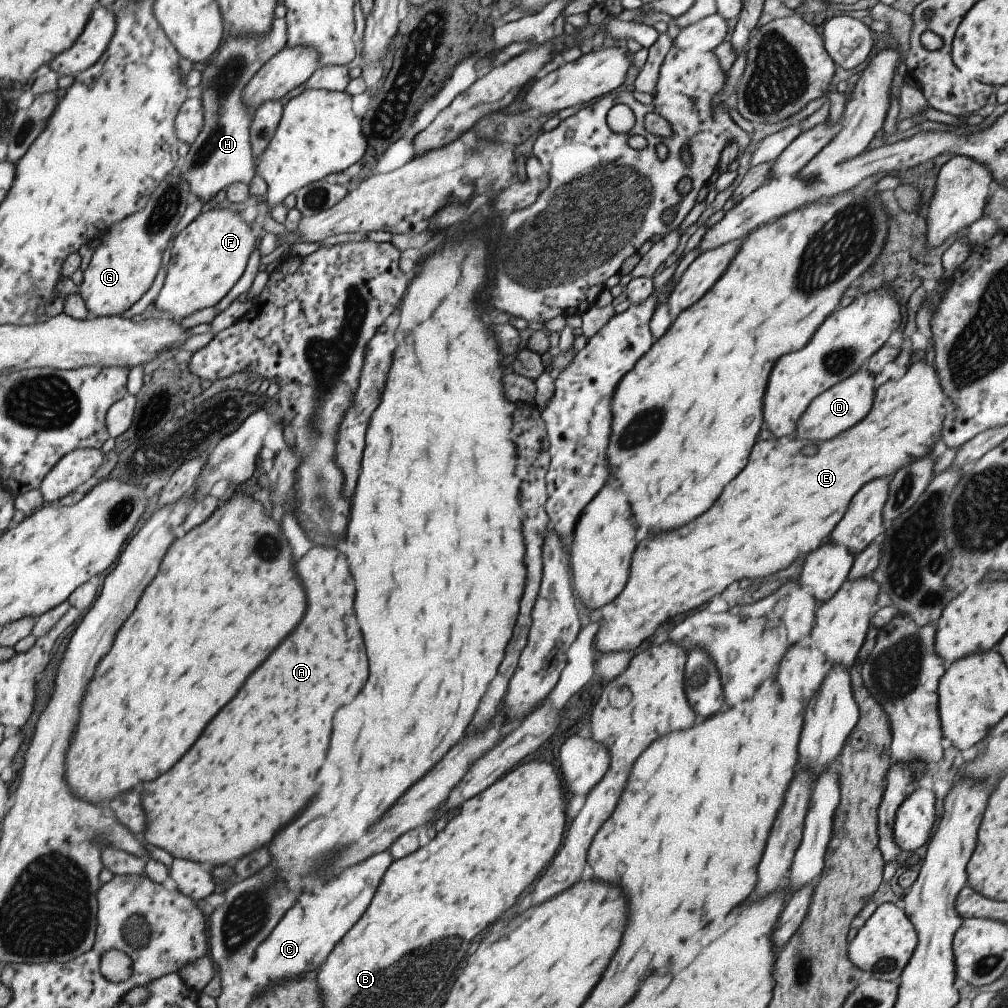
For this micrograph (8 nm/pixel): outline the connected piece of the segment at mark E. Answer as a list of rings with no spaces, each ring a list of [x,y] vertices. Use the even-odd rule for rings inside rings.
[[[921,360],[910,363],[899,380],[888,380],[878,386],[874,396],[875,404],[861,422],[835,438],[815,442],[813,454],[797,452],[795,442],[785,446],[775,446],[775,438],[755,442],[745,468],[721,490],[711,508],[675,530],[643,538],[633,552],[631,572],[621,592],[602,607],[587,612],[589,622],[598,626],[592,636],[596,650],[607,655],[643,647],[641,640],[658,634],[663,627],[659,624],[669,616],[673,618],[681,614],[680,618],[689,610],[705,604],[713,594],[725,590],[731,582],[773,574],[797,556],[815,550],[841,520],[853,492],[857,492],[865,480],[893,474],[903,464],[931,453],[940,436],[944,414],[954,408],[951,399],[940,389],[934,367]]]

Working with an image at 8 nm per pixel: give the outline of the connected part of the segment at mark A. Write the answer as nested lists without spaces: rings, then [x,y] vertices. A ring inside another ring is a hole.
[[[315,545],[295,564],[295,572],[301,578],[303,588],[305,588],[305,596],[307,596],[307,610],[305,610],[305,616],[301,618],[301,622],[297,624],[297,628],[267,656],[267,660],[261,666],[257,666],[247,676],[247,680],[243,682],[239,692],[213,716],[213,720],[209,722],[209,730],[201,732],[197,742],[185,752],[185,756],[181,756],[181,760],[173,766],[173,770],[167,770],[159,778],[141,784],[141,808],[143,808],[145,820],[147,820],[146,827],[142,832],[143,838],[146,844],[162,848],[174,859],[193,860],[196,863],[205,862],[205,864],[217,866],[217,864],[227,864],[229,860],[237,860],[237,858],[241,858],[241,856],[245,856],[245,854],[249,854],[261,846],[267,846],[271,842],[271,838],[275,836],[275,832],[279,828],[283,828],[295,814],[299,814],[299,810],[303,810],[307,806],[307,802],[313,798],[313,794],[317,792],[317,782],[313,782],[313,780],[315,780],[317,768],[321,766],[321,762],[325,758],[325,750],[329,744],[327,736],[331,730],[331,714],[337,706],[351,702],[367,678],[367,660],[365,660],[365,652],[363,652],[361,632],[359,632],[359,626],[357,626],[355,616],[353,616],[355,588],[353,588],[353,578],[349,574],[345,556],[333,548]]]

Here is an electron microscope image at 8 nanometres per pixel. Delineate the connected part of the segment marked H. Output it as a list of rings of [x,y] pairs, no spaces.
[[[283,17],[274,18],[270,30],[264,35],[229,37],[212,54],[200,73],[200,101],[204,118],[202,129],[189,145],[186,156],[180,159],[176,172],[187,183],[193,196],[201,202],[207,202],[221,188],[231,183],[248,185],[256,174],[249,138],[251,109],[243,106],[241,91],[263,64],[285,47],[285,41],[286,20]]]

